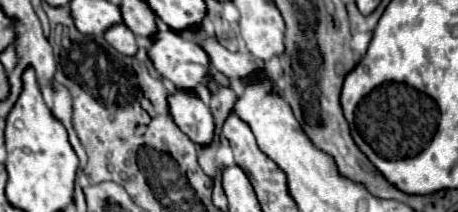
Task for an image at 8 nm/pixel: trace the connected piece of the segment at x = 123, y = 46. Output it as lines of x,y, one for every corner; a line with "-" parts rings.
115,24
105,32
105,40
119,50
121,54
127,56
135,56
137,54
137,42
135,42
135,34
125,26
125,24

